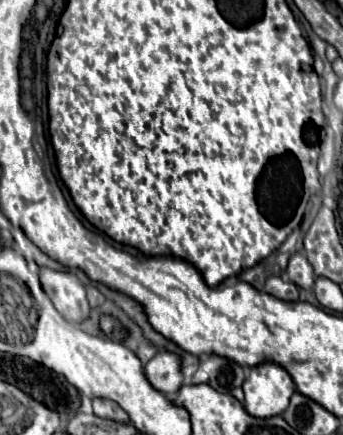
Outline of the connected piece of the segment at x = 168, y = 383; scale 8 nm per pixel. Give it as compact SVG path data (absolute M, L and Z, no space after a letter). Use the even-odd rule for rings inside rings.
M159 351L147 365L145 375L149 383L153 383L153 389L161 391L163 395L175 395L177 389L183 383L181 377L181 361L177 355L169 351Z

